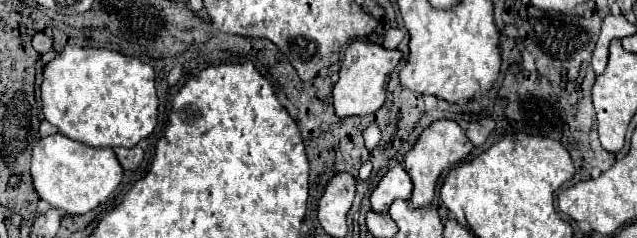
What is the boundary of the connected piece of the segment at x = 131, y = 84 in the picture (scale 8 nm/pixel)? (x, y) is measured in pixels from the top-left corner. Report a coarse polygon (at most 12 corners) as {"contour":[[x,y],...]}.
{"contour":[[93,47],[43,67],[45,119],[91,147],[157,125],[153,67]]}

